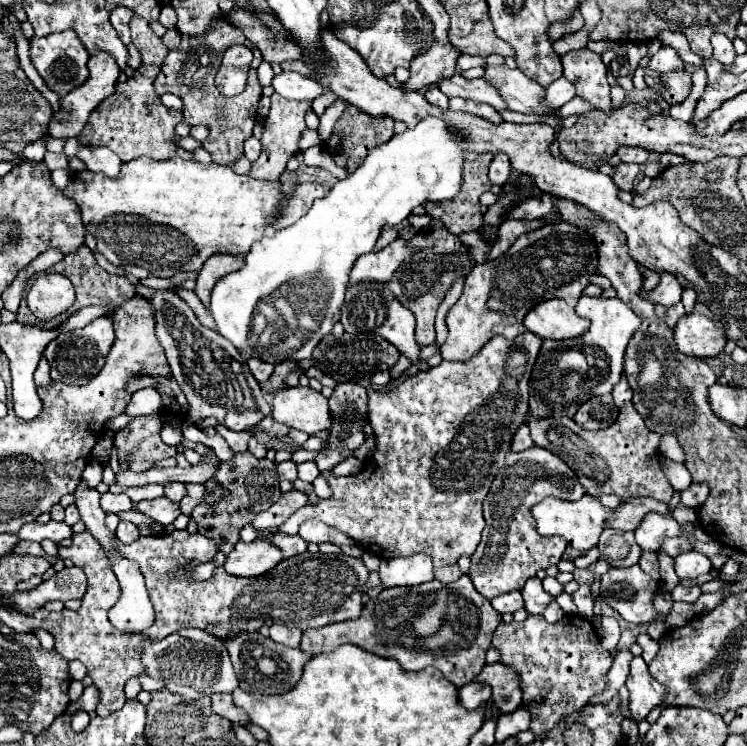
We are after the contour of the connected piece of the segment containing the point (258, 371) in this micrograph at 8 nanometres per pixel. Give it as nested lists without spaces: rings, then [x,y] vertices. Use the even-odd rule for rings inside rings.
[[[250,359],[250,361],[248,361],[248,365],[250,365],[250,371],[252,371],[252,375],[254,375],[254,379],[256,379],[258,383],[268,381],[268,377],[270,377],[270,375],[272,375],[272,371],[274,371],[274,365],[262,363],[260,359]]]

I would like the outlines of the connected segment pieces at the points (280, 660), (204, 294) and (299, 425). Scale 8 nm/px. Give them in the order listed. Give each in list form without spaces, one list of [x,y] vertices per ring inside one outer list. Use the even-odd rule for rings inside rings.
[[[258,631],[254,633],[240,633],[236,637],[232,637],[228,643],[228,653],[234,665],[234,671],[240,679],[240,689],[248,691],[250,695],[280,695],[290,691],[300,675],[304,665],[312,659],[312,655],[300,651],[300,649],[290,649],[284,647],[280,643],[274,643],[270,637],[262,637]]]
[[[212,255],[212,259],[208,259],[208,263],[204,263],[202,271],[198,273],[194,291],[206,309],[210,303],[210,291],[216,285],[216,281],[220,281],[224,275],[240,269],[242,265],[244,265],[244,257],[240,257],[240,255]]]
[[[284,387],[274,395],[272,419],[314,435],[332,427],[328,399],[312,387]]]

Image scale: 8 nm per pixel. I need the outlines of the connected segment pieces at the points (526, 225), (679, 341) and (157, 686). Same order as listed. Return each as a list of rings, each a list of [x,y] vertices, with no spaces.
[[[516,219],[504,221],[504,223],[500,225],[500,231],[498,231],[498,235],[496,235],[496,239],[494,239],[490,251],[486,253],[486,259],[490,261],[490,259],[500,257],[502,253],[506,253],[506,251],[512,247],[514,239],[516,239],[520,233],[528,233],[528,231],[538,229],[538,227],[542,227],[542,225],[544,225],[542,221],[516,221]]]
[[[696,303],[696,309],[674,327],[674,341],[684,355],[710,359],[724,351],[728,339],[714,313],[706,305]]]
[[[147,674],[138,676],[138,679],[142,685],[142,689],[150,693],[159,691],[165,687],[162,681],[157,681],[155,679],[152,679]]]

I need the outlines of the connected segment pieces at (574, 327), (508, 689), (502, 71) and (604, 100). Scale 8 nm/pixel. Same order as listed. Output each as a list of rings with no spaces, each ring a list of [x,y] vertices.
[[[548,299],[524,317],[524,327],[542,339],[572,339],[588,329],[590,321],[580,319],[562,299]]]
[[[492,663],[486,665],[484,671],[476,677],[480,683],[488,683],[492,687],[492,699],[494,705],[502,713],[512,713],[522,705],[522,691],[520,691],[520,675],[512,671],[512,667],[504,663]]]
[[[486,67],[484,79],[488,79],[502,95],[506,105],[512,111],[530,113],[530,115],[558,115],[558,111],[544,111],[540,99],[544,99],[544,87],[528,79],[520,69],[504,67]]]
[[[590,49],[568,51],[562,57],[564,77],[576,87],[578,97],[588,101],[600,111],[612,111],[610,107],[610,83],[606,79],[606,67],[598,53]]]

